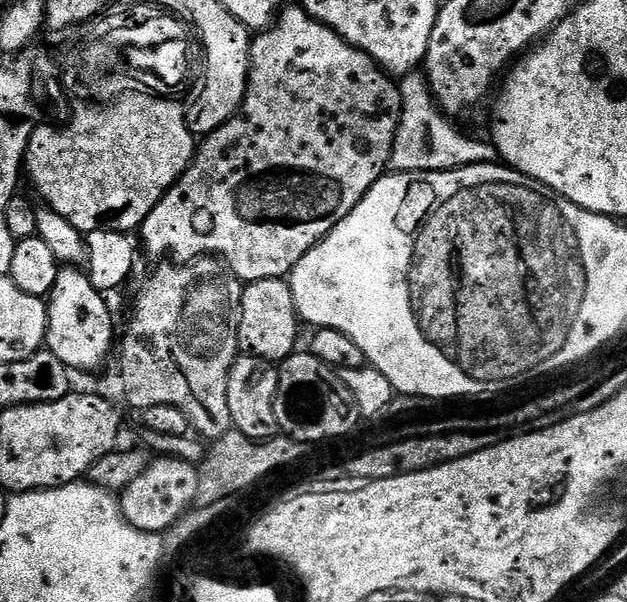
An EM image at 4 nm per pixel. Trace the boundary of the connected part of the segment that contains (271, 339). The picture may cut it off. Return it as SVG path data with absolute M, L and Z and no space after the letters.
M266 278L243 285L240 294L240 325L238 326L241 353L273 362L282 361L297 351L296 339L300 336L300 328L302 329L302 321L300 315L296 313L294 298L292 297L292 285L287 279Z

